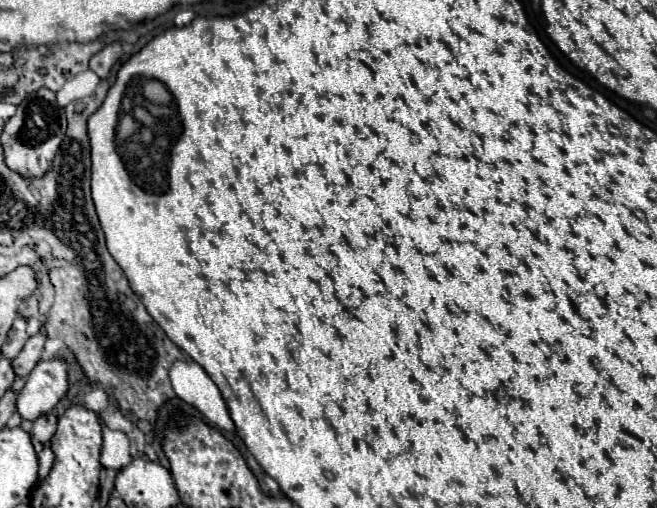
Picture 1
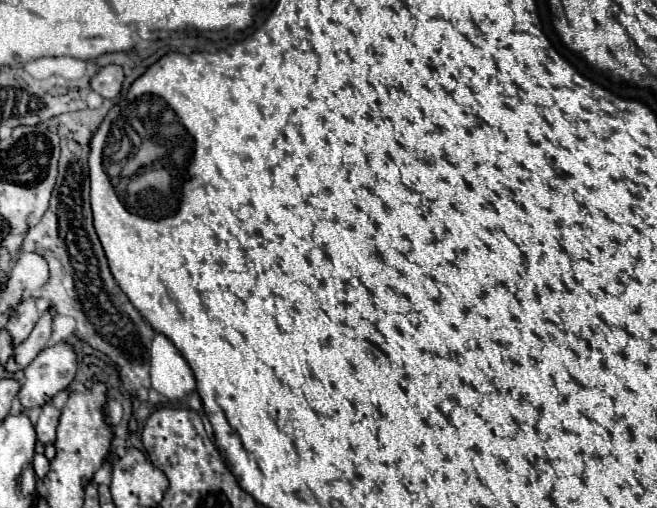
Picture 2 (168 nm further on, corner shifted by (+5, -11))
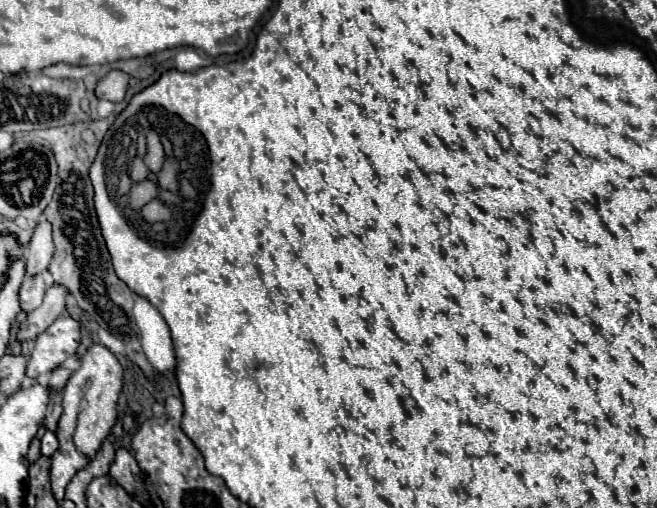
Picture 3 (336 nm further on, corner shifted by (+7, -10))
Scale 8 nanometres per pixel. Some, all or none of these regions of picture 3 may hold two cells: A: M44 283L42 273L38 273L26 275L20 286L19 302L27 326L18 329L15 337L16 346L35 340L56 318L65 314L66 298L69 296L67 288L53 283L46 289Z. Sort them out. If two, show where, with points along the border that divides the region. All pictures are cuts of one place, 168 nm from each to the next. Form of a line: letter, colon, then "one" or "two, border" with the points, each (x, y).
A: two, border (46, 289), (42, 301), (24, 314)

